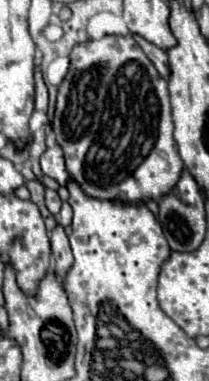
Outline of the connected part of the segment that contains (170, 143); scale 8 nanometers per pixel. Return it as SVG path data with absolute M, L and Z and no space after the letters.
M104 36L100 40L78 44L72 50L70 70L58 88L54 132L64 150L68 174L88 196L118 202L144 202L148 198L160 200L160 196L176 184L184 168L172 130L168 84L156 72L154 64L148 64L148 56L132 36Z

